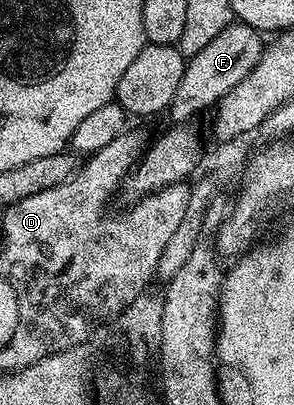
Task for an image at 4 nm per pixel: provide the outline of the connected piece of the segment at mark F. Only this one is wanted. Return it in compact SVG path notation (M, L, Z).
M231 22L203 50L189 57L180 85L176 88L176 96L166 109L167 116L171 118L169 121L174 124L187 123L193 119L192 116L216 106L259 63L264 49L261 38L261 33L246 23Z

